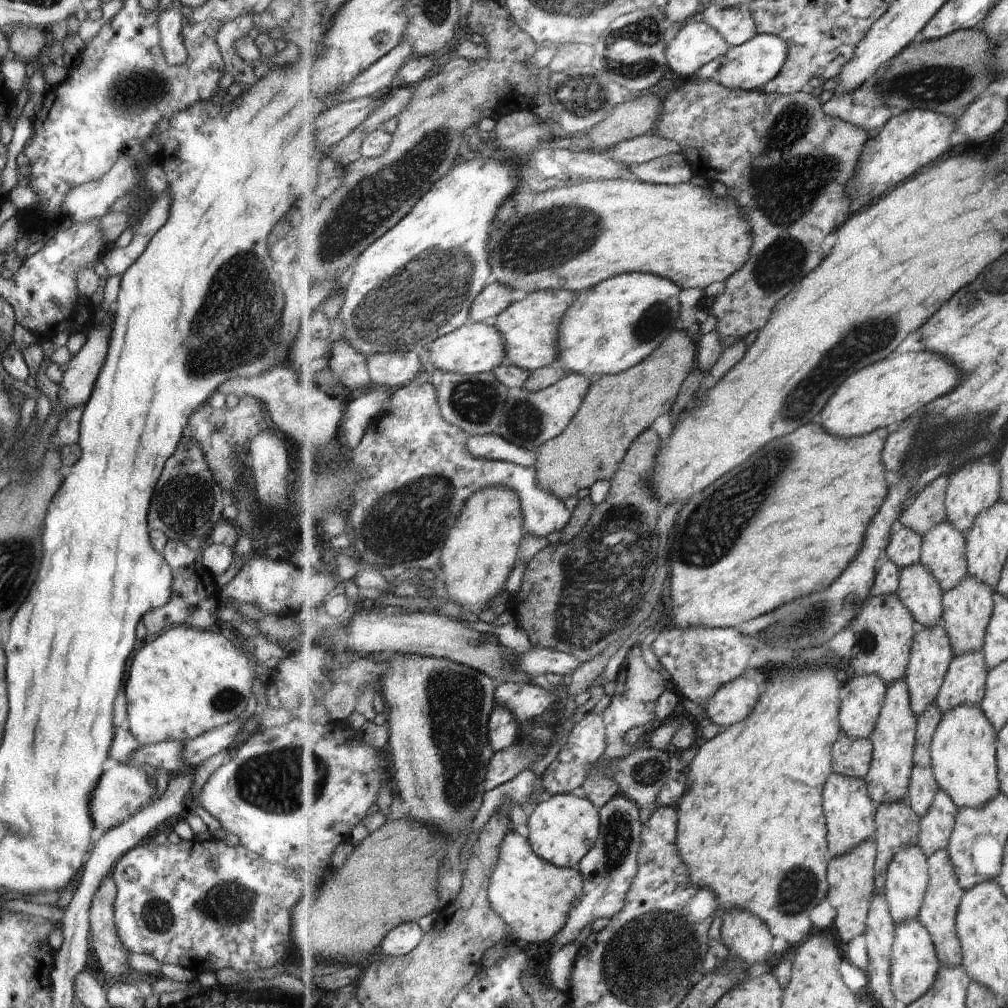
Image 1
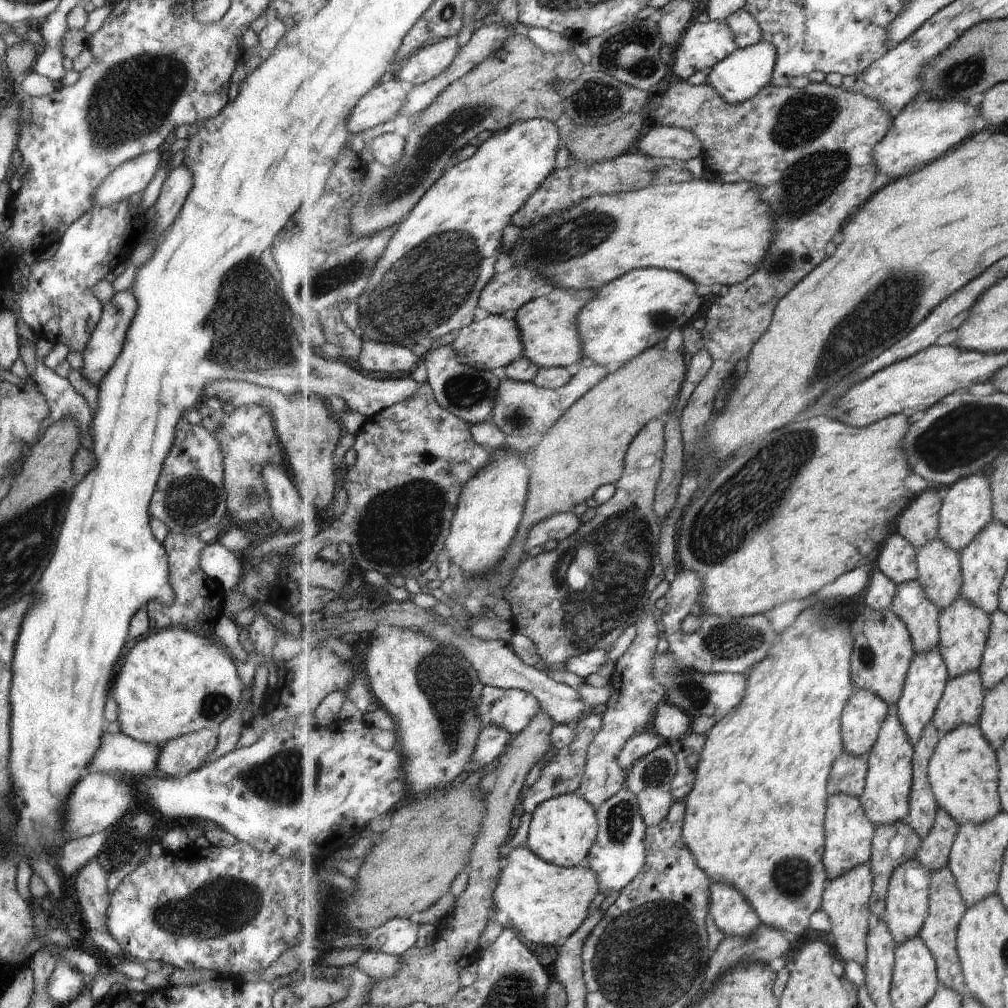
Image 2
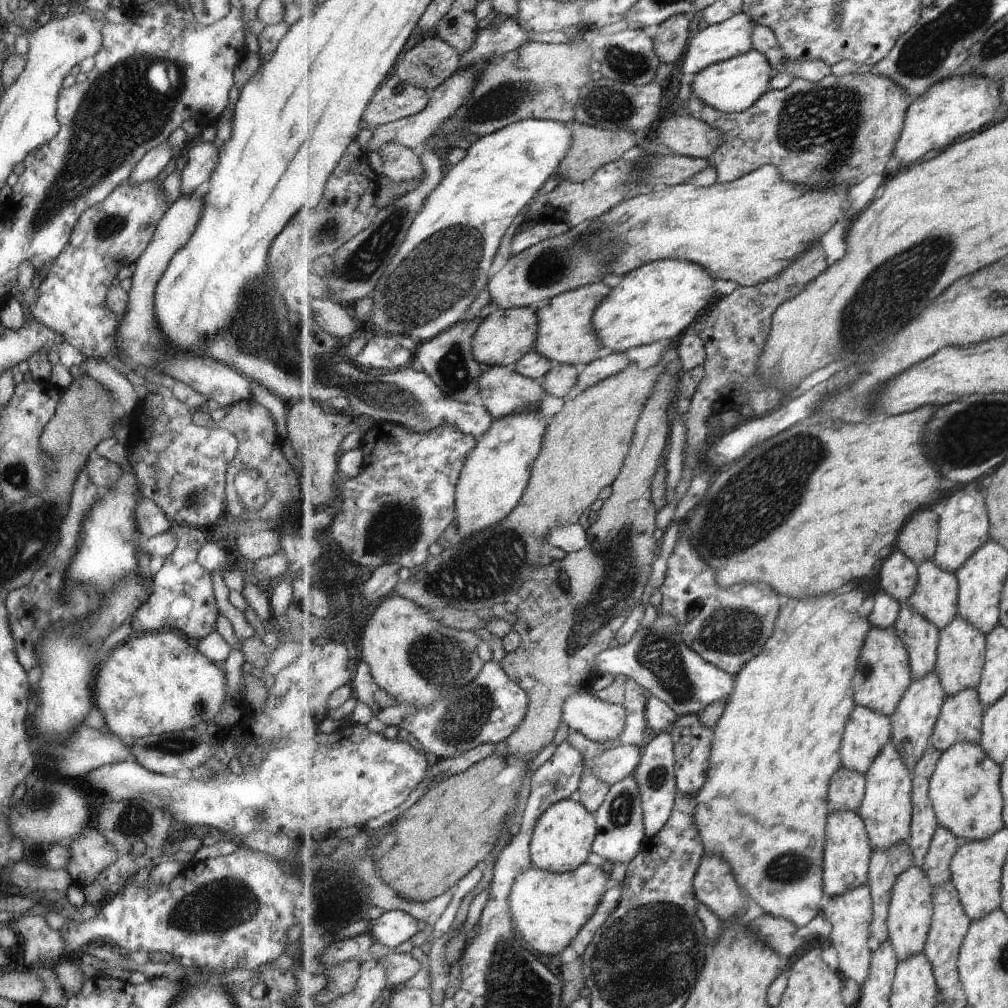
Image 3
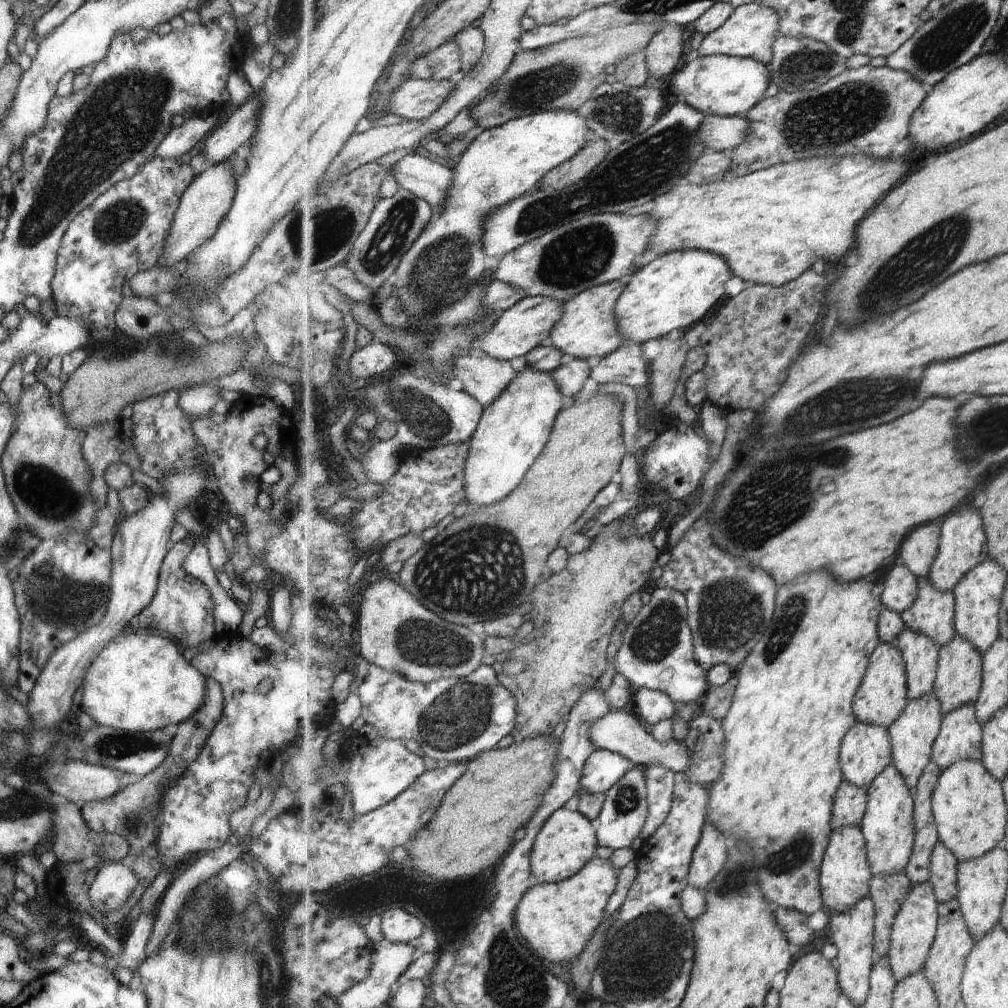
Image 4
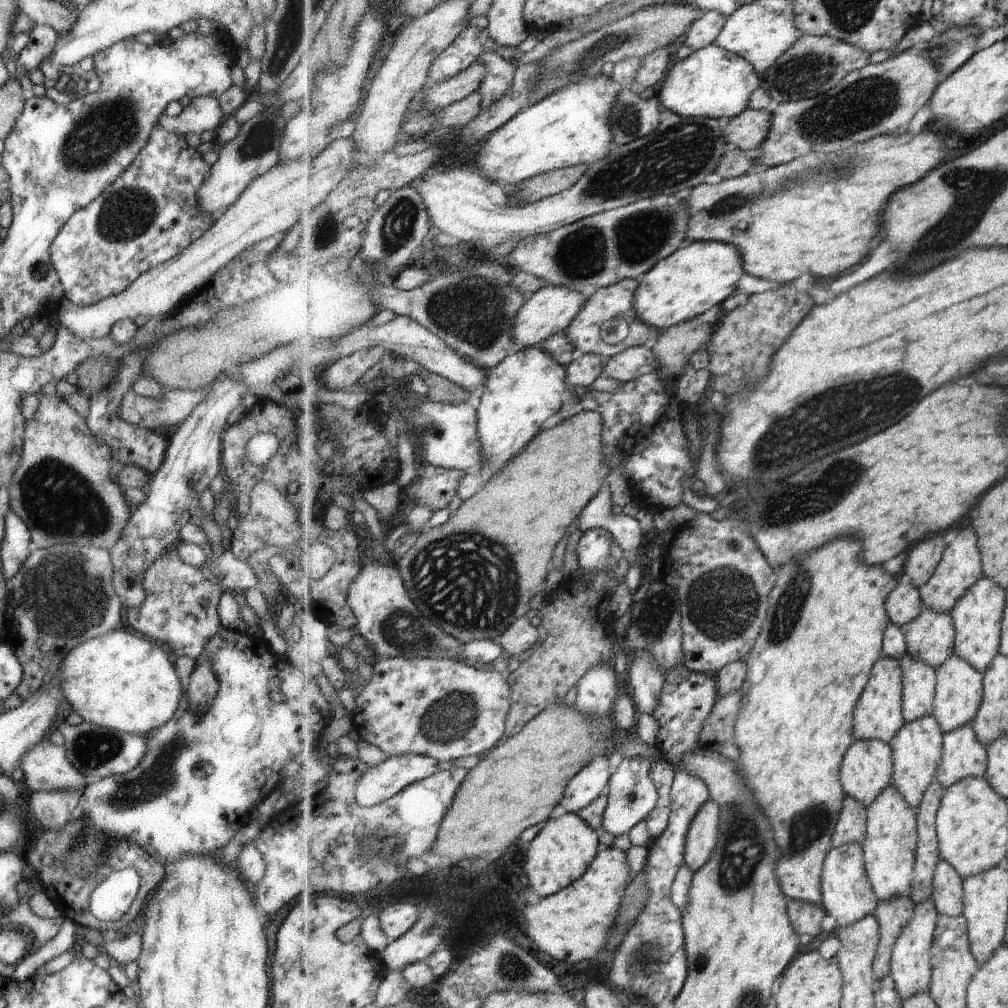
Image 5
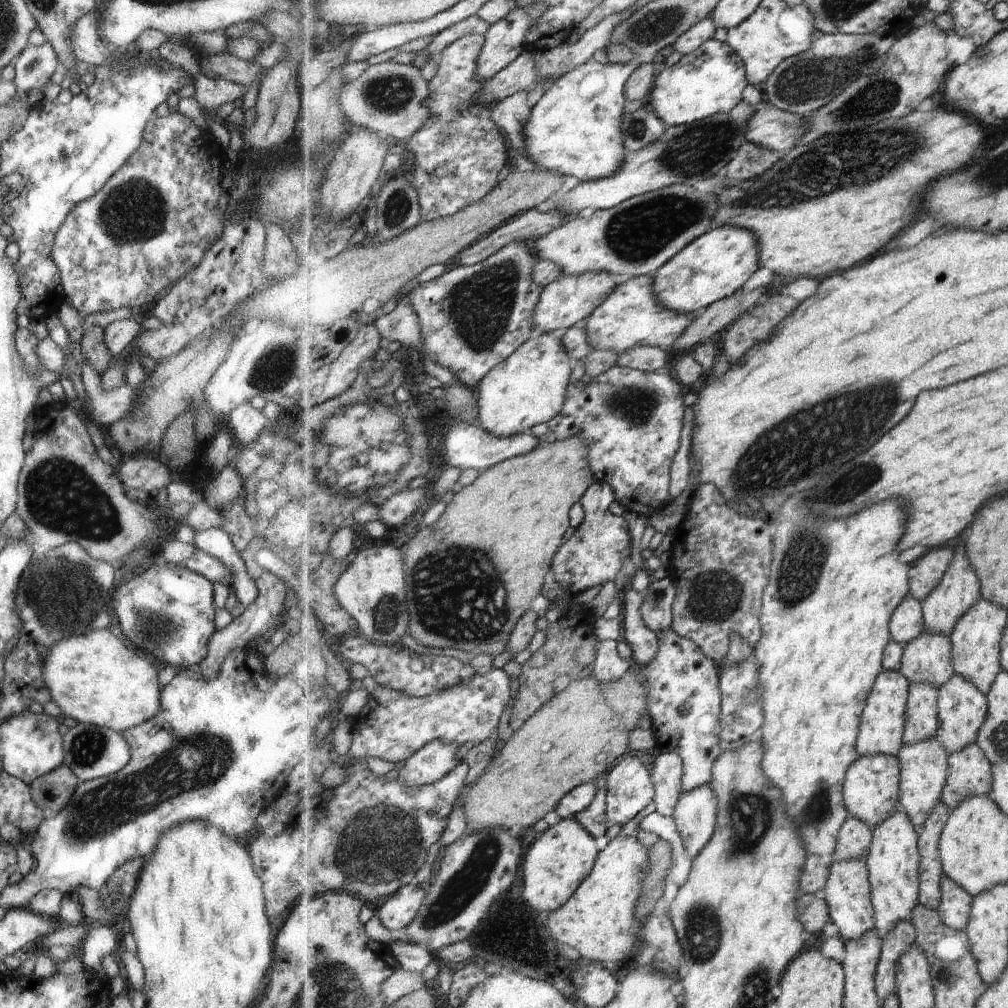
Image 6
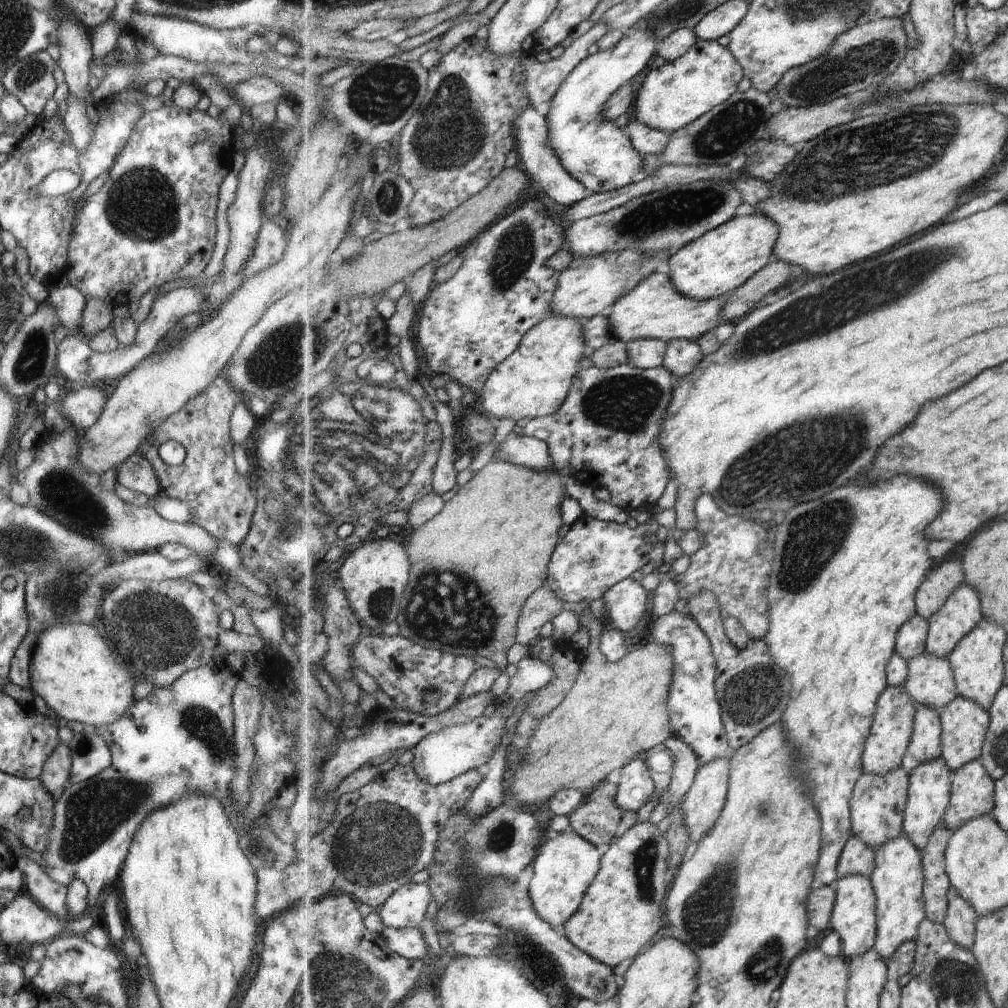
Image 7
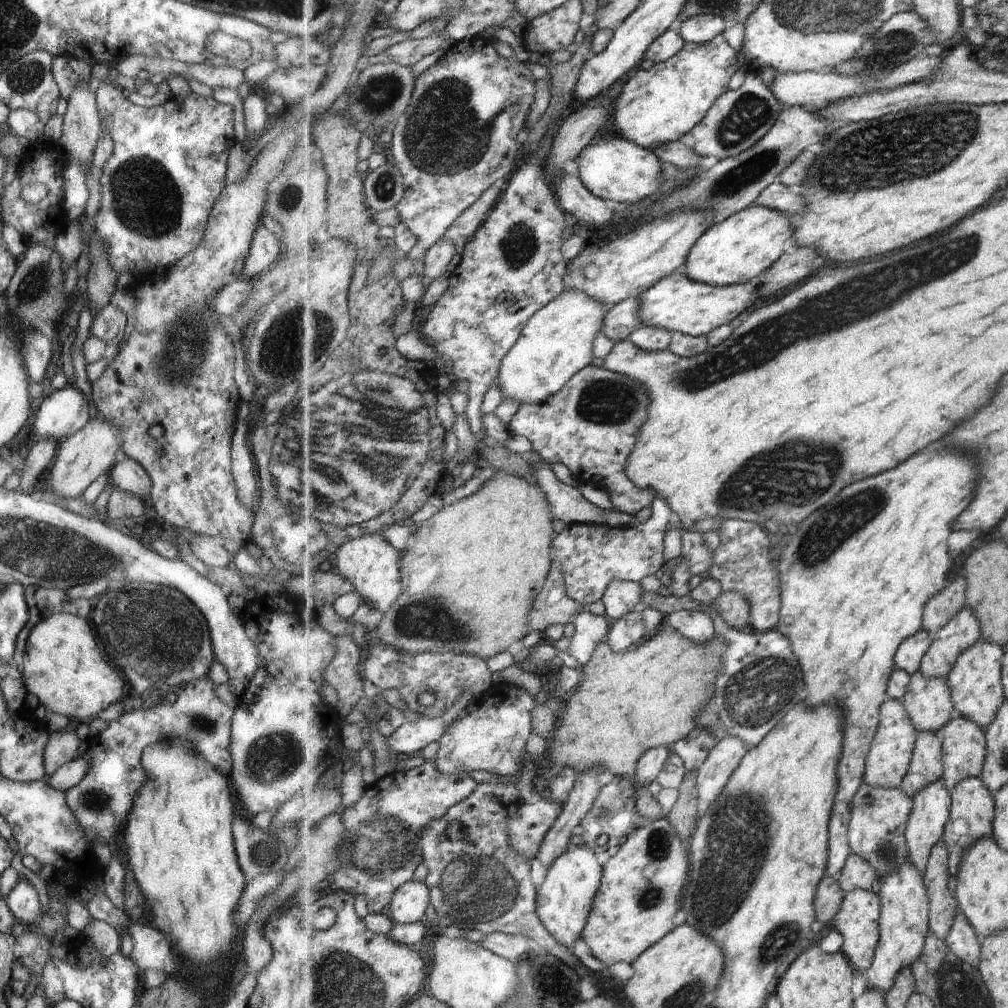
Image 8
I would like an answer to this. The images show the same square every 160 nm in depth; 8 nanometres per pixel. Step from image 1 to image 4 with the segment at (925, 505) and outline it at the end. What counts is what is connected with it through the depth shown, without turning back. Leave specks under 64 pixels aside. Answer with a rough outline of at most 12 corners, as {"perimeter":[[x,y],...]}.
{"perimeter":[[940,523],[913,529],[898,559],[919,579],[940,549]]}

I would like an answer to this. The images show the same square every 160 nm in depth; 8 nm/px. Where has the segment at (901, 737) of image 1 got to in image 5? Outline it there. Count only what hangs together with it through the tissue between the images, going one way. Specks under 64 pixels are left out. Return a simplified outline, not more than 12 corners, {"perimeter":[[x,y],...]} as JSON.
{"perimeter":[[889,785],[863,844],[879,902],[910,896],[918,815]]}

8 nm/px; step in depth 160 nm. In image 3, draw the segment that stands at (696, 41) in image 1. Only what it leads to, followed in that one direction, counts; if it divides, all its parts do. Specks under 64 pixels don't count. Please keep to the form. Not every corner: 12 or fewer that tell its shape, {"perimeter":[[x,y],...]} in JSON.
{"perimeter":[[745,11],[708,25],[682,58],[686,78],[754,48]]}

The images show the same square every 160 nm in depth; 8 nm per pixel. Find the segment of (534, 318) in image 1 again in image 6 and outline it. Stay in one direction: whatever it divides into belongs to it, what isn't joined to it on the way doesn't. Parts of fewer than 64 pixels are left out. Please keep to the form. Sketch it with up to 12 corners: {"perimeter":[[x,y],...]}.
{"perimeter":[[654,278],[621,280],[561,333],[573,362],[637,345],[671,355],[694,316],[665,308]]}

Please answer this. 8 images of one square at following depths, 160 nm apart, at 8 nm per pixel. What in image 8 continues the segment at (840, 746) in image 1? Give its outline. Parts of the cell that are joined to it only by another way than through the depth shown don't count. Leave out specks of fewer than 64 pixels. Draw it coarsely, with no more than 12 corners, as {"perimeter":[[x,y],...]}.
{"perimeter":[[853,852],[837,879],[846,893],[879,894],[876,870]]}

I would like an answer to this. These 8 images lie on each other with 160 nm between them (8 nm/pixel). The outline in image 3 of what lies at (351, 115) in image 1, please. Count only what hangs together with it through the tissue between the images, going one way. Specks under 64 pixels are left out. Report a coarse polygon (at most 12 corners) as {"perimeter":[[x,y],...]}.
{"perimeter":[[395,74],[364,114],[373,128],[423,112],[431,90]]}

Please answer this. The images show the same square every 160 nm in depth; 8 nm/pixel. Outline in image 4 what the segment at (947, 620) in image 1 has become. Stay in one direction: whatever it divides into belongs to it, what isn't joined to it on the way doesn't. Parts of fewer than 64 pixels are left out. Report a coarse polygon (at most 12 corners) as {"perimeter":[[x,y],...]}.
{"perimeter":[[959,635],[940,650],[944,714],[976,703],[984,655]]}

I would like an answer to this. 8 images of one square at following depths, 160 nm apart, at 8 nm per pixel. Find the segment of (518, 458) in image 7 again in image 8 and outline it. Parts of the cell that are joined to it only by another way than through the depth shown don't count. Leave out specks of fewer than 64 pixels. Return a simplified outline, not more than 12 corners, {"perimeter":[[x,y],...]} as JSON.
{"perimeter":[[550,463],[531,467],[557,518],[636,529],[633,515],[592,504]]}

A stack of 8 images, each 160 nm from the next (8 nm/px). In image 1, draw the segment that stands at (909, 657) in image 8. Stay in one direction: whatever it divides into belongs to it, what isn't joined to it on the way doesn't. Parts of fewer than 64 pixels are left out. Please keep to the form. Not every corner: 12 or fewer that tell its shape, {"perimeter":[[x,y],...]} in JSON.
{"perimeter":[[903,526],[890,538],[889,561],[899,568],[921,563],[923,537]]}

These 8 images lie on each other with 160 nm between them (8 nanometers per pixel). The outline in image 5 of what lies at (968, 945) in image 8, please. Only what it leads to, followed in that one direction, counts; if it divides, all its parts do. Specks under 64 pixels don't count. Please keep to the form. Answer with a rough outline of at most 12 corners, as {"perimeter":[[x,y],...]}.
{"perimeter":[[939,861],[933,901],[939,914],[964,914],[964,880]]}

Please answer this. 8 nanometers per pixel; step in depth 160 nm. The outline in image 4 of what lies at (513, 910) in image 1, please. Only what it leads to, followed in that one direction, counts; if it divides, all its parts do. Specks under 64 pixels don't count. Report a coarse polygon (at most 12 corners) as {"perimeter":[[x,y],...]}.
{"perimeter":[[595,857],[539,883],[517,928],[543,960],[568,966],[590,943],[619,881]]}

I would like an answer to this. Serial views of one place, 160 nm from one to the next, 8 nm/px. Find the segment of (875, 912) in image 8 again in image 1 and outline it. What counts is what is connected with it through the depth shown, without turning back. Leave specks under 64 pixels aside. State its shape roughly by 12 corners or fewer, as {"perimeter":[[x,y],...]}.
{"perimeter":[[863,779],[825,783],[829,852],[876,838],[878,806]]}

